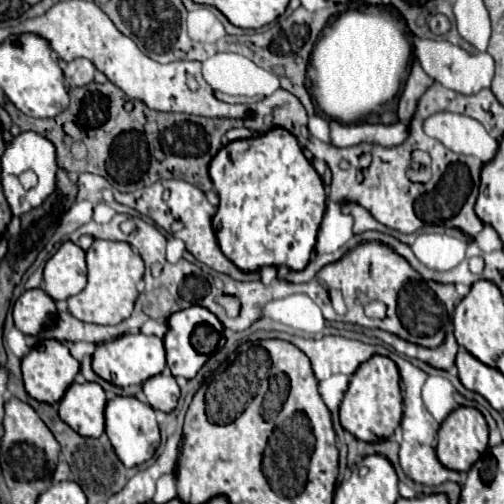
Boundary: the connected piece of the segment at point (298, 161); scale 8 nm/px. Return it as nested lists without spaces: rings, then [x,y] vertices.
[[[274,127],[252,139],[230,141],[214,155],[208,173],[220,197],[220,205],[212,219],[212,225],[222,253],[236,267],[240,267],[242,271],[258,271],[264,265],[286,265],[294,271],[306,267],[316,245],[316,233],[326,209],[326,195],[320,175],[304,157],[296,137],[290,131]]]

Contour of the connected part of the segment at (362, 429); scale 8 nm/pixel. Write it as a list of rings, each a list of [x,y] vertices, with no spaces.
[[[372,355],[356,369],[356,373],[350,379],[344,401],[340,403],[340,423],[356,439],[374,443],[392,437],[392,433],[400,425],[400,417],[402,417],[402,389],[398,367],[390,357]]]

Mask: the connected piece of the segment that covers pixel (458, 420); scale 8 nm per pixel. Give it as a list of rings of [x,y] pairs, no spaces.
[[[456,407],[438,429],[436,455],[454,471],[468,471],[488,447],[488,425],[484,415],[472,407]]]

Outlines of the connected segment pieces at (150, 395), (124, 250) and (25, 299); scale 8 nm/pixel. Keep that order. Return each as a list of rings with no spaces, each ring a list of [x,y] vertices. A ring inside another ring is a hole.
[[[160,373],[160,375],[154,375],[148,381],[144,381],[142,391],[144,391],[150,407],[166,411],[166,413],[176,407],[178,397],[180,397],[180,387],[178,387],[176,379],[168,373]]]
[[[94,239],[86,251],[86,265],[88,285],[78,295],[68,299],[68,311],[80,321],[98,325],[118,325],[120,321],[128,319],[138,297],[138,283],[144,275],[142,257],[128,243]]]
[[[42,289],[24,291],[12,307],[14,325],[24,335],[38,335],[48,321],[54,321],[54,315],[58,315],[54,299]]]

